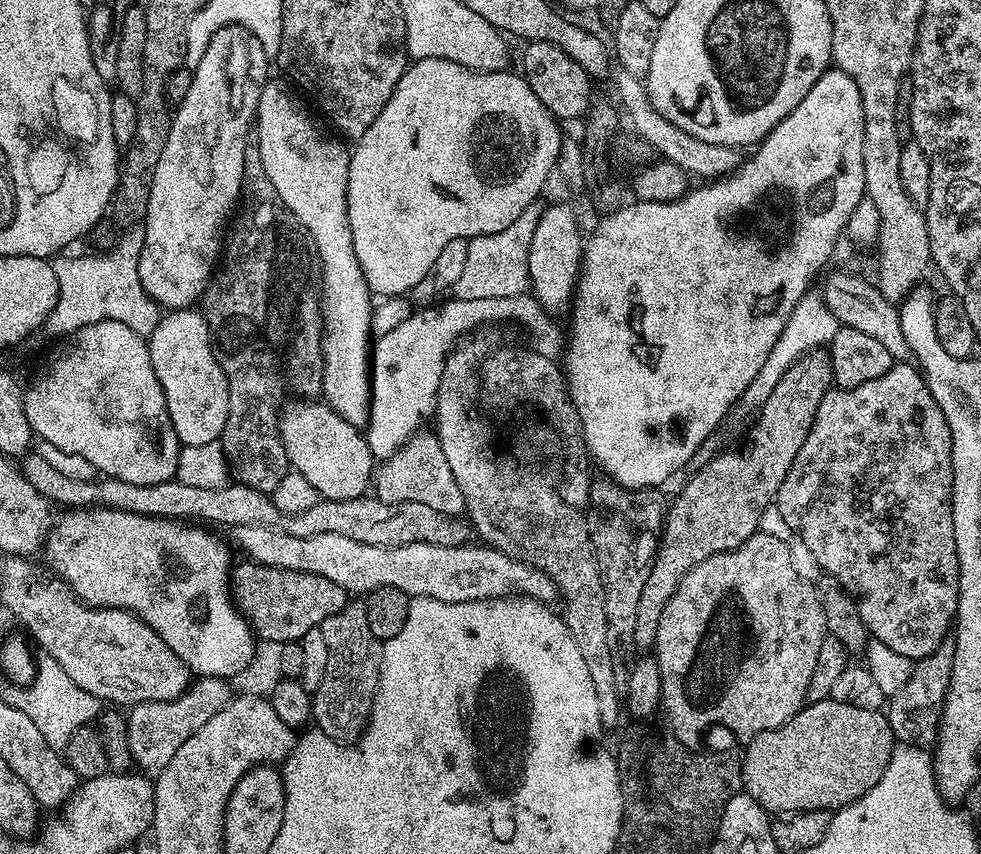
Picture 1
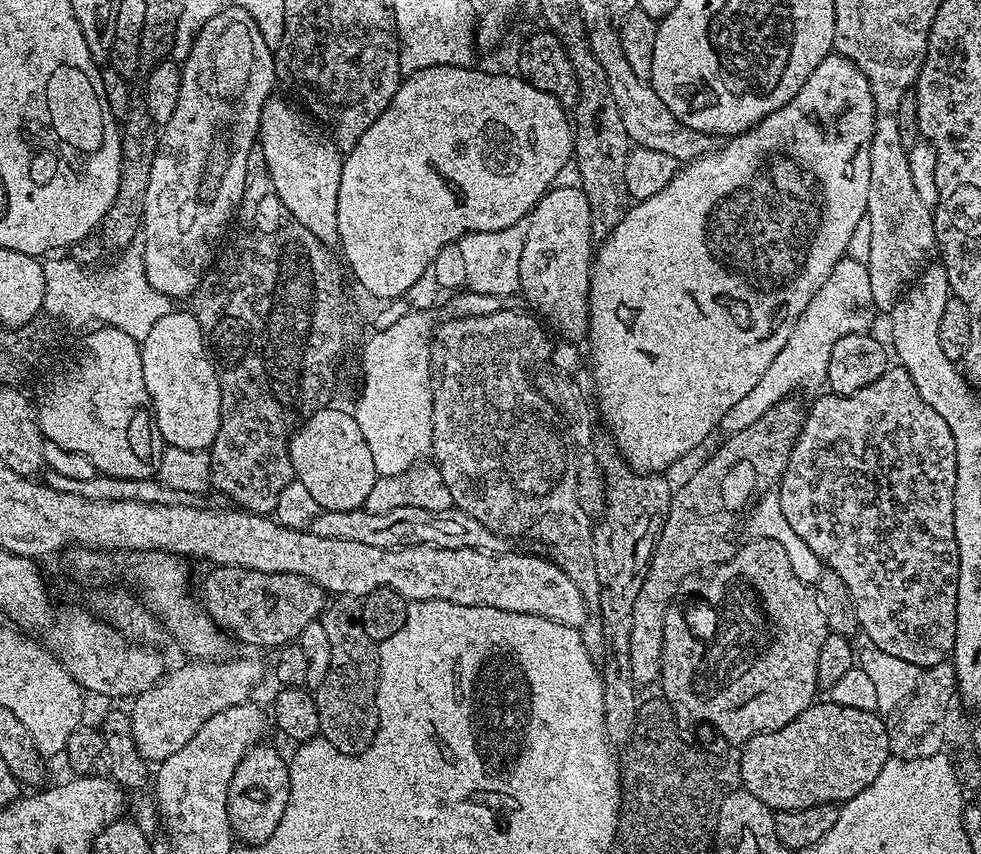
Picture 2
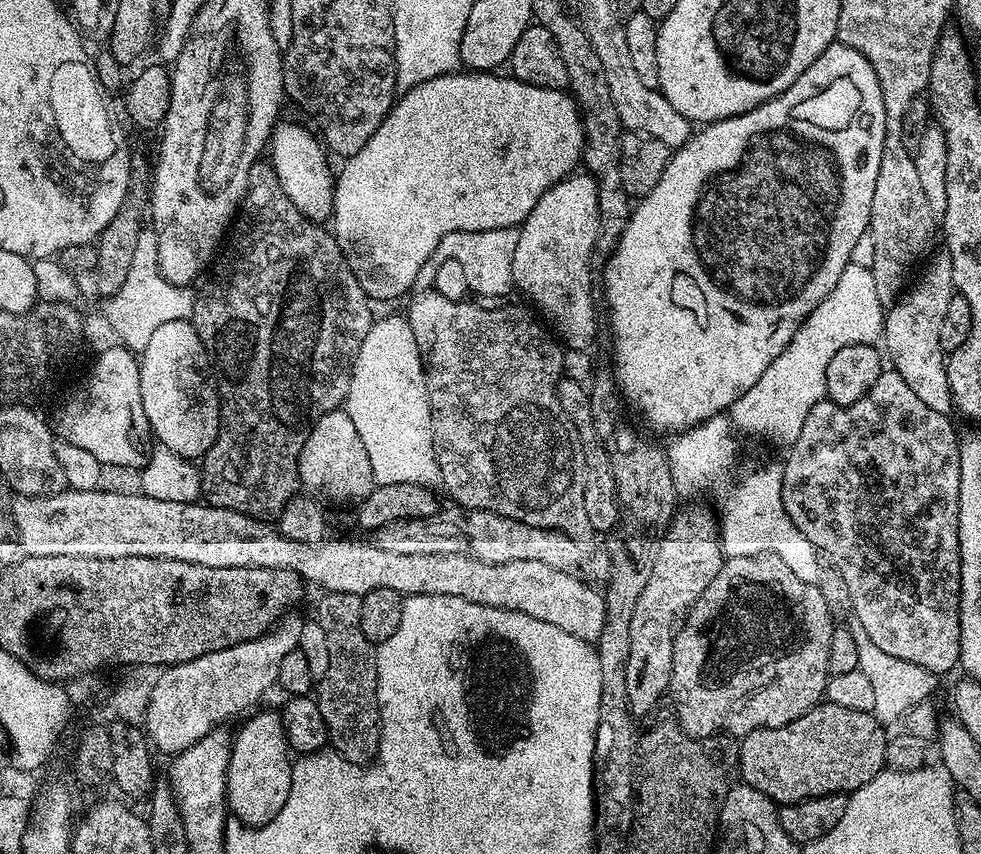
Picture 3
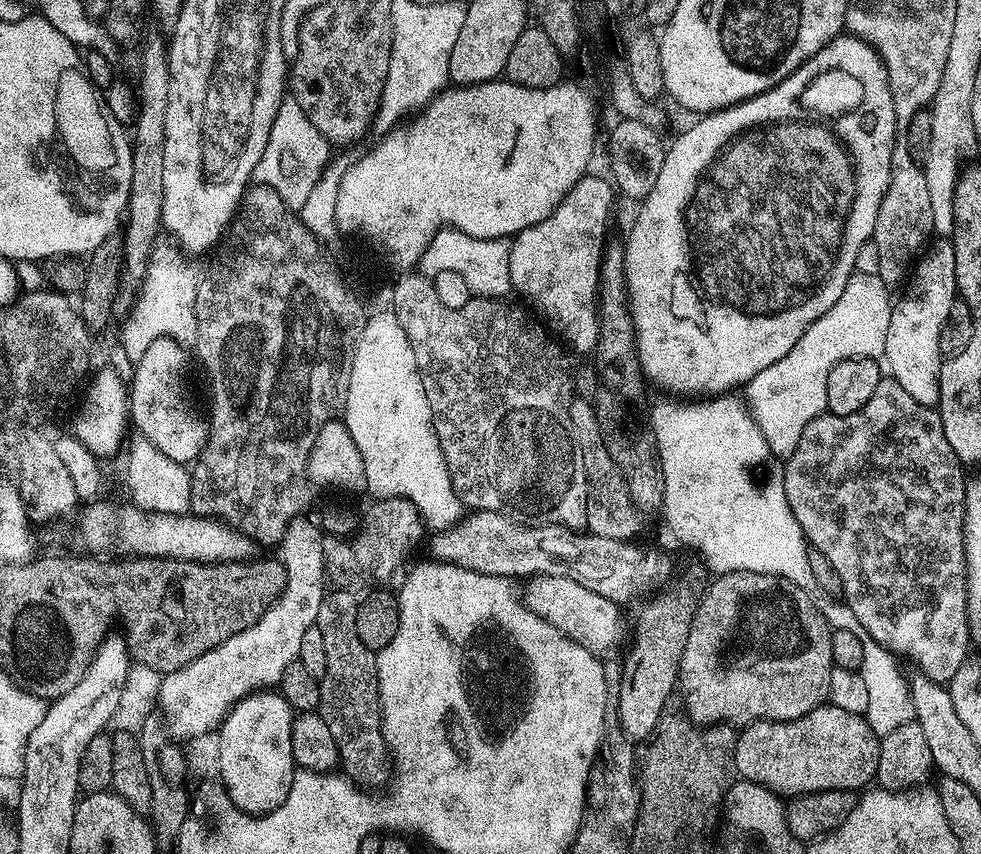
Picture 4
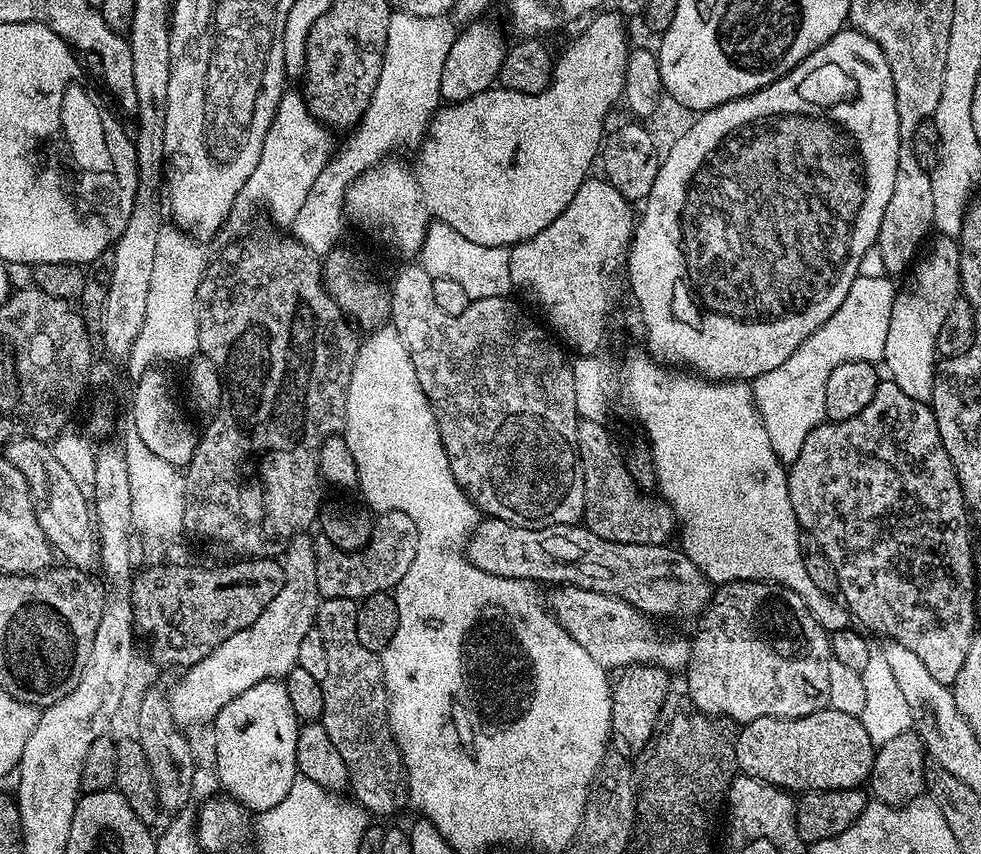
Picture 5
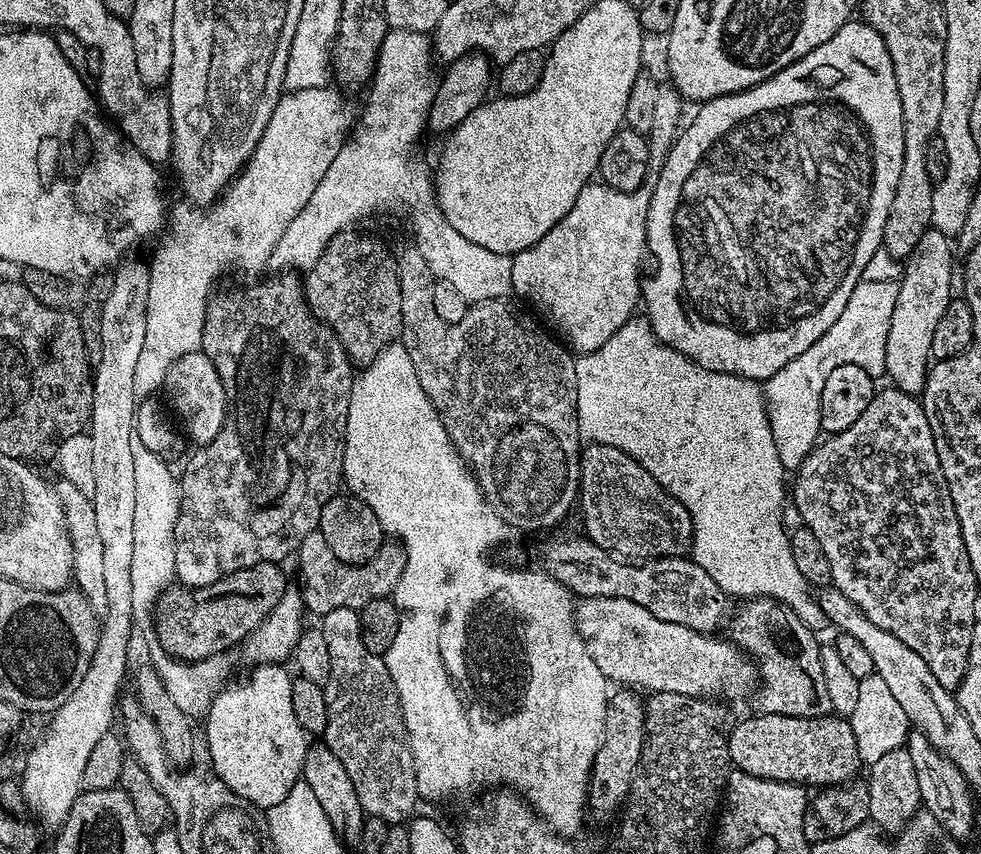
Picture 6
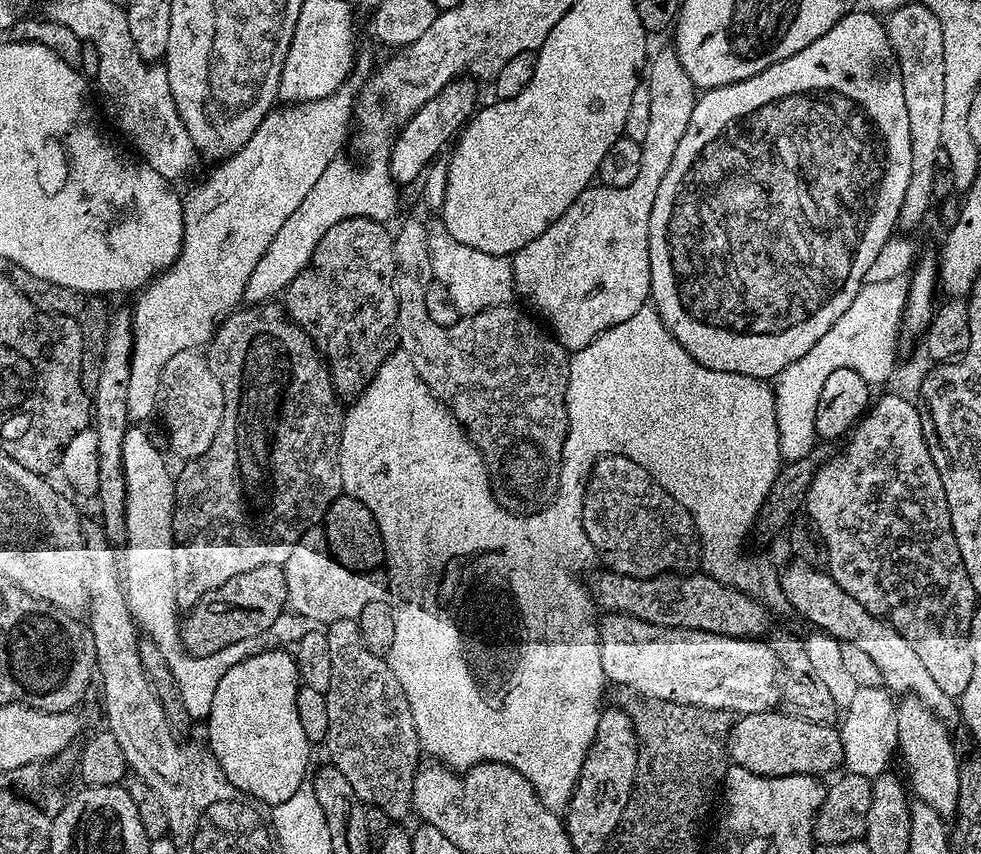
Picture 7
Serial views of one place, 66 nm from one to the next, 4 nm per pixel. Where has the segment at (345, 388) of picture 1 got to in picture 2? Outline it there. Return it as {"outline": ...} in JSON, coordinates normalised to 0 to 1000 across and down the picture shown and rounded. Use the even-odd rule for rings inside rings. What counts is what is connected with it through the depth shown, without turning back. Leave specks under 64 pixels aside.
{"outline":[[[275,115],[269,122],[263,160],[264,177],[268,178],[271,185],[275,208],[279,208],[279,222],[283,222],[283,232],[287,237],[287,241],[292,241],[292,246],[296,246],[296,251],[300,251],[300,255],[304,255],[304,260],[308,260],[308,265],[312,265],[316,269],[316,274],[320,274],[332,287],[341,287],[347,280],[345,218],[349,213],[351,183],[347,172],[343,170],[333,153],[323,149],[305,125],[297,126],[292,118],[281,116]]]}

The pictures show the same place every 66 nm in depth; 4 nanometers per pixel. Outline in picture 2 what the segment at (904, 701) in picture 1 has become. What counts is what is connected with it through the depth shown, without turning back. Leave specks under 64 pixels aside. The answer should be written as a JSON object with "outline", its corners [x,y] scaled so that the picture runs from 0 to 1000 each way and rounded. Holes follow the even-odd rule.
{"outline":[[[969,772],[956,780],[941,783],[935,806],[909,834],[904,835],[907,882],[915,889],[936,889],[956,883],[962,875],[962,861],[966,857],[966,833],[970,819],[977,815],[975,779]]]}

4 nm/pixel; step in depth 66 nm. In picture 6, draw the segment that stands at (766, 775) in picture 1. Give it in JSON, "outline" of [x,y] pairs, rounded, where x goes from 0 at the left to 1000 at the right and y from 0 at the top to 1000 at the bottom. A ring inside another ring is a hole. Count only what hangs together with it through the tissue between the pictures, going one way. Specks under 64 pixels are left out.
{"outline":[[[775,834],[770,837],[751,842],[742,865],[744,888],[753,903],[793,916],[843,920],[870,912],[879,899],[875,869],[864,841],[851,836],[798,838]]]}

